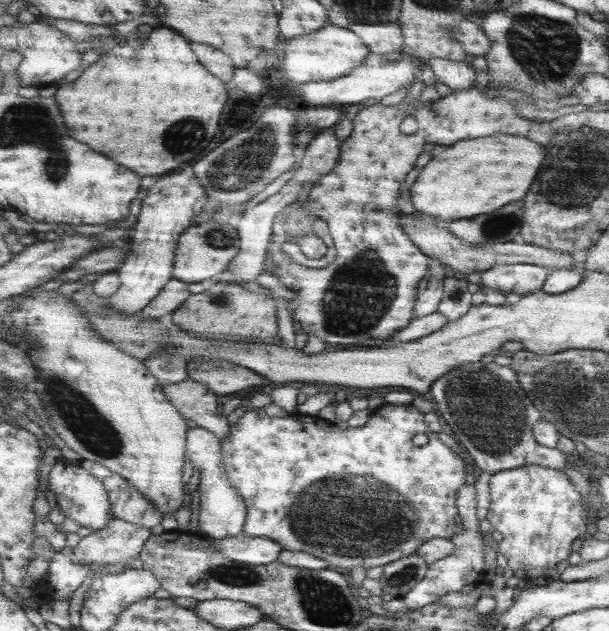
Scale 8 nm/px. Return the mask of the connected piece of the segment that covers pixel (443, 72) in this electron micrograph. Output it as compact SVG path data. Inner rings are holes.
M434 58L428 62L434 76L440 80L440 84L452 88L452 90L468 90L472 88L480 78L474 72L472 64L466 64L464 60L450 60L450 58Z

